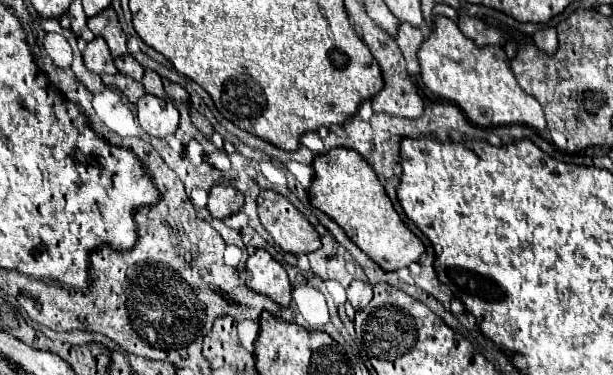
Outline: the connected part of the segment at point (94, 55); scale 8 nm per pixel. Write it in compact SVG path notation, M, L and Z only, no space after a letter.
M95 37L91 43L87 43L87 47L83 51L83 63L89 71L93 71L97 75L103 75L103 73L115 75L117 73L109 47L105 45L105 41L101 37Z

